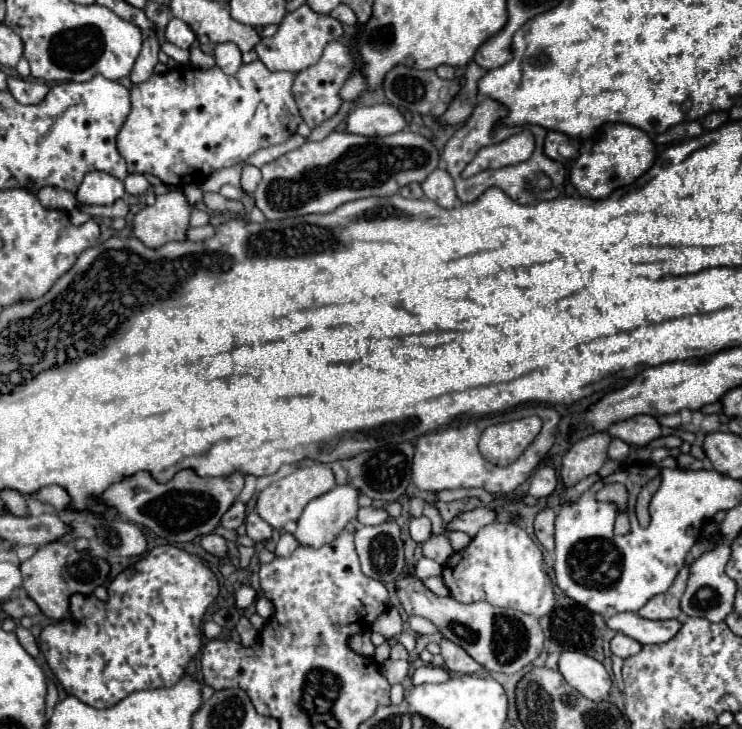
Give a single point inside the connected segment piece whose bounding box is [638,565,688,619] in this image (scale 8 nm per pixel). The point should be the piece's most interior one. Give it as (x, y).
(666, 606)

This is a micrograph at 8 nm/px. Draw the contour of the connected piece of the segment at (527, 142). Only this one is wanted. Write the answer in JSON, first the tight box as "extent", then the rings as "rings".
{"extent":[462,131,534,177],"rings":[[[520,131],[516,135],[510,135],[502,143],[482,147],[462,175],[472,177],[484,169],[500,169],[522,163],[530,159],[532,151],[534,151],[534,135],[530,131]]]}

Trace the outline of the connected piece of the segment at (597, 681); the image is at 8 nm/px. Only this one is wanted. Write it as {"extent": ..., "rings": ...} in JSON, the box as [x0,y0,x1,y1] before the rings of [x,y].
{"extent":[558,651,612,701],"rings":[[[562,651],[558,669],[564,675],[564,679],[574,689],[578,689],[584,697],[588,697],[592,701],[608,697],[610,687],[612,687],[610,675],[600,661],[588,657],[586,653]]]}

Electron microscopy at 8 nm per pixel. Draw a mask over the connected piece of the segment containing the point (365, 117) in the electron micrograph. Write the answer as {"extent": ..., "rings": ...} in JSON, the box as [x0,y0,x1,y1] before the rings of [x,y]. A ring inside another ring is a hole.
{"extent":[346,103,406,137],"rings":[[[390,103],[372,105],[372,107],[356,107],[350,111],[346,119],[346,129],[356,135],[366,137],[384,137],[406,129],[406,119],[398,111],[398,107]]]}

